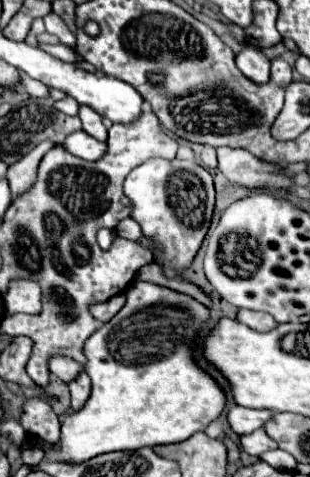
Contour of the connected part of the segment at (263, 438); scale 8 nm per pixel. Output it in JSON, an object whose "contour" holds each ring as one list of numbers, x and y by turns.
{"contour":[[258,429,258,431,252,431,248,435,242,435,240,437,240,447,248,453,248,455,260,455,264,451,270,451,270,449,276,449,278,445,266,435,264,429]]}

